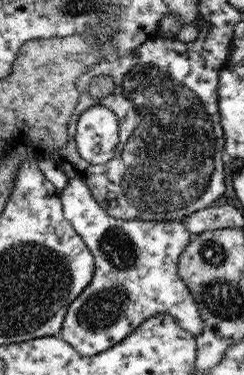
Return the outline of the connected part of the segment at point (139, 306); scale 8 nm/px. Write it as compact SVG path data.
M78 178L68 180L60 198L63 216L82 238L94 260L94 277L91 284L68 306L59 333L62 339L71 344L81 356L92 357L112 349L112 346L122 342L134 329L156 314L170 314L172 318L176 318L180 328L188 330L194 337L202 334L204 321L198 312L194 297L178 275L180 254L184 253L192 238L183 221L143 222L114 219L96 202L88 185Z

